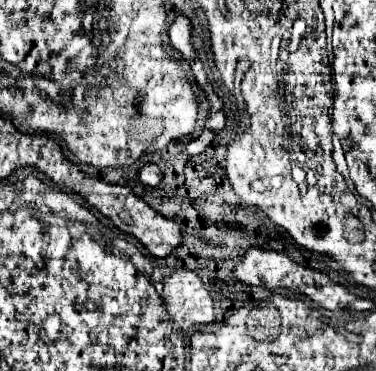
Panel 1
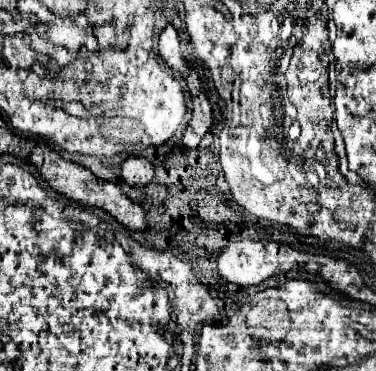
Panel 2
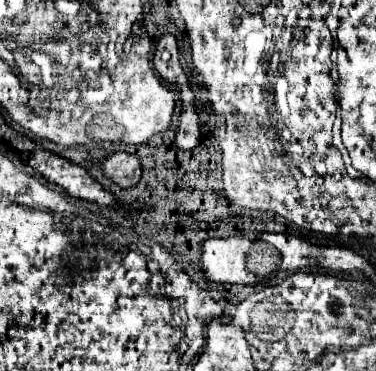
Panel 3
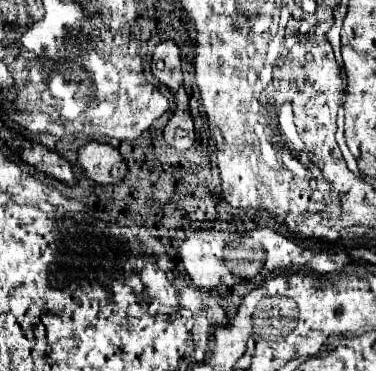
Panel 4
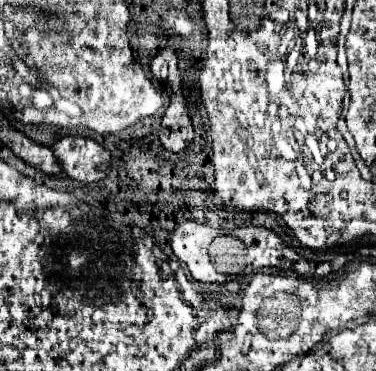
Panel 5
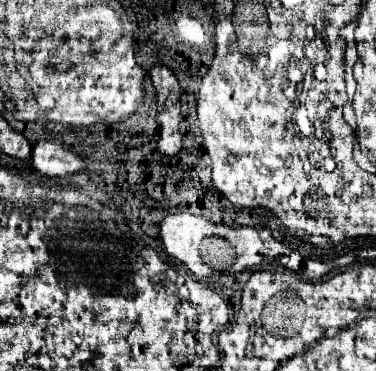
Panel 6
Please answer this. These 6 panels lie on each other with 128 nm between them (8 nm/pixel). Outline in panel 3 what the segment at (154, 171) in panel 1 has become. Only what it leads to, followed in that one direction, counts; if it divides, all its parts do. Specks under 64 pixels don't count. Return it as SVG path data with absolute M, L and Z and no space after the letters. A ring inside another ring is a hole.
M116 152L110 158L106 158L102 170L110 180L114 180L122 188L136 186L142 176L142 164L138 156L128 152Z

